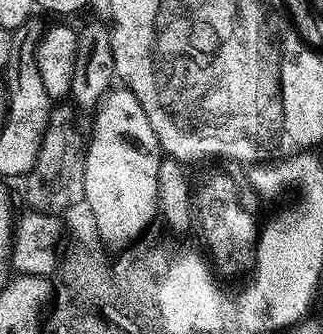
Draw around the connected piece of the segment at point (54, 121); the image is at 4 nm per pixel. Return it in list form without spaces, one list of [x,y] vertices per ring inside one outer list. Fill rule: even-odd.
[[[59,103],[49,116],[48,129],[44,133],[43,146],[35,166],[22,180],[23,197],[28,210],[53,215],[70,210],[85,194],[85,150],[87,133],[79,128],[76,108],[69,103]],[[78,201],[78,203],[76,203]]]

